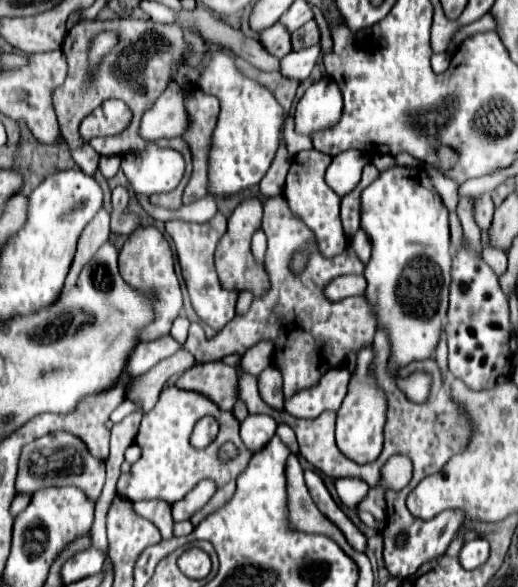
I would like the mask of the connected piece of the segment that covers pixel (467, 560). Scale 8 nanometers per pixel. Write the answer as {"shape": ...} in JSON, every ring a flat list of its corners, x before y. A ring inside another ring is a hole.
{"shape":[[471,540,461,546,459,564,465,570,475,570,477,566,485,564,487,558,489,558,489,542,487,540]]}

